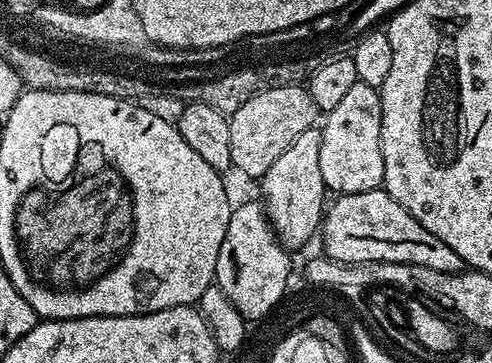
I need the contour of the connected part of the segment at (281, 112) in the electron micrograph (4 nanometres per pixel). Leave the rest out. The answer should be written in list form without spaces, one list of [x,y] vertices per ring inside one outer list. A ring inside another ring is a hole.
[[[300,85],[267,87],[258,91],[246,105],[242,105],[229,118],[230,157],[232,166],[242,169],[249,177],[259,180],[290,149],[290,145],[318,119],[318,112],[310,93]]]

